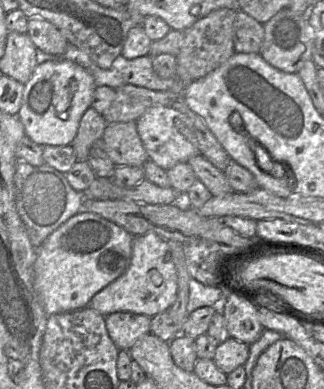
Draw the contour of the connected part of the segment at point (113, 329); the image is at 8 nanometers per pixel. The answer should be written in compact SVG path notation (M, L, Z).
M115 312L105 316L109 337L123 351L128 351L143 335L150 333L151 318L130 312Z

